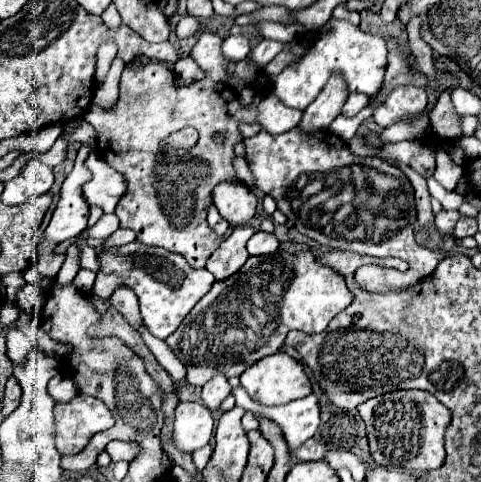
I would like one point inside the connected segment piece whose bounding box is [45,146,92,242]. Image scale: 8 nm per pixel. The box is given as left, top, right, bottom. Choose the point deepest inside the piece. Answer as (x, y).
(70, 217)

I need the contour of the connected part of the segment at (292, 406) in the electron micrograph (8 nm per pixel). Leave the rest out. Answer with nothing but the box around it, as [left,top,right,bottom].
[231,386,321,450]

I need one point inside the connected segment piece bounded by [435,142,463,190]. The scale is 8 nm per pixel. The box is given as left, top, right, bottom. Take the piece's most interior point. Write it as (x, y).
(446, 173)

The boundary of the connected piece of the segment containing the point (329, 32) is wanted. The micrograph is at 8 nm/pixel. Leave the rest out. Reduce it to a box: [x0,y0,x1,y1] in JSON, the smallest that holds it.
[271,18,387,110]

